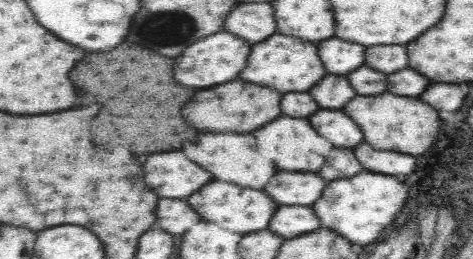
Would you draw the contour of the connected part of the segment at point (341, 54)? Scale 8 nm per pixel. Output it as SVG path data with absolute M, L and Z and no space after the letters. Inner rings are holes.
M329 38L317 44L317 54L325 66L327 74L349 74L351 70L363 64L363 50L361 44L343 42L337 38Z

